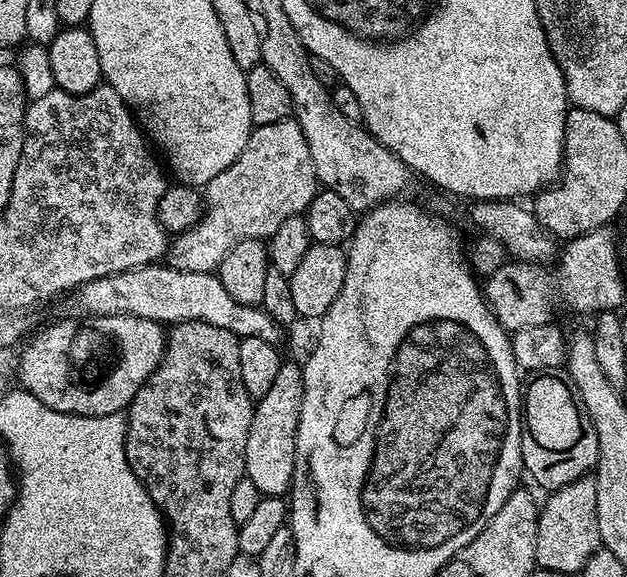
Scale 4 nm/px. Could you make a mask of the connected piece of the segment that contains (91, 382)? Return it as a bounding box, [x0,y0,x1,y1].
[16,315,166,415]

